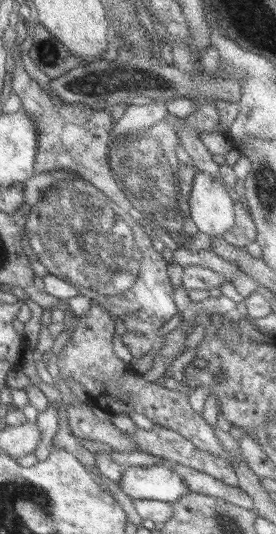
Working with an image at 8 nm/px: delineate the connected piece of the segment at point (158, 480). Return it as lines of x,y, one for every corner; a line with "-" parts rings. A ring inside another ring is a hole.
169,465
127,466
116,485
133,500
149,499
172,503
189,491
180,477
169,470

